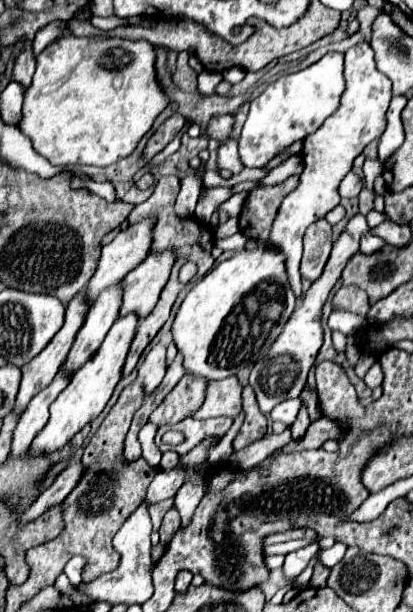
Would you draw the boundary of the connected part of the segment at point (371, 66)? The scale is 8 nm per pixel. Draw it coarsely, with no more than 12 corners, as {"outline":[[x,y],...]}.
{"outline":[[369,43],[345,53],[339,109],[303,141],[305,171],[267,241],[295,295],[305,229],[387,127],[391,83]]}

